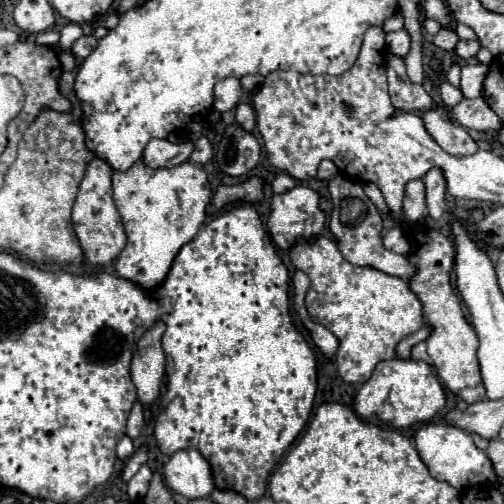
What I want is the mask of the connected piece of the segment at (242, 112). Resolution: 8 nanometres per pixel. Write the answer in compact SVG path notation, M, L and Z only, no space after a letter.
M240 102L236 106L236 122L242 126L242 128L248 128L248 132L254 130L256 126L256 114L254 114L254 108L246 102Z

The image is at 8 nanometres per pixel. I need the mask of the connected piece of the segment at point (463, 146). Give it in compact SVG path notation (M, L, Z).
M444 106L424 112L422 122L424 122L424 128L428 130L428 134L436 140L436 144L442 150L446 150L448 154L466 156L466 154L472 154L478 150L472 136L462 126L458 126L450 120L450 112Z

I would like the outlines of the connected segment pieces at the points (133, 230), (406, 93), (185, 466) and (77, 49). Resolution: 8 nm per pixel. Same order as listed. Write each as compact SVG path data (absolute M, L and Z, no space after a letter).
M138 160L126 172L112 174L112 188L128 234L128 244L118 256L116 272L142 288L156 288L164 282L176 252L196 236L206 220L206 206L212 196L206 172L190 162L154 170Z
M388 54L386 56L386 74L388 74L388 90L394 108L410 112L410 110L428 110L432 108L432 98L424 90L422 84L410 82L406 76L404 58Z
M194 448L178 450L170 456L164 464L164 480L174 492L190 500L204 498L214 490L210 464Z
M82 36L82 38L78 38L78 40L74 42L72 50L74 50L74 54L76 54L78 58L86 58L86 56L96 48L96 44L98 44L98 40L96 40L94 36Z

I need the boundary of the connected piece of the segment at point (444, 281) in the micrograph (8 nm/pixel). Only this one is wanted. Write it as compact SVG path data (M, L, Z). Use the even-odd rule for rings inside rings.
M418 230L418 232L412 234L412 242L424 242L424 244L414 248L412 254L408 256L412 264L418 268L416 280L410 280L410 288L416 292L416 296L424 304L426 322L432 324L434 330L432 330L432 336L424 340L424 344L418 344L416 348L412 348L412 358L424 360L426 364L430 364L440 376L440 380L444 382L444 386L452 394L462 398L464 402L472 404L472 402L484 400L486 390L480 378L480 366L476 358L478 336L474 328L466 322L460 300L450 286L450 272L454 266L454 246L446 236L442 236L436 230ZM418 232L420 236L416 236Z

